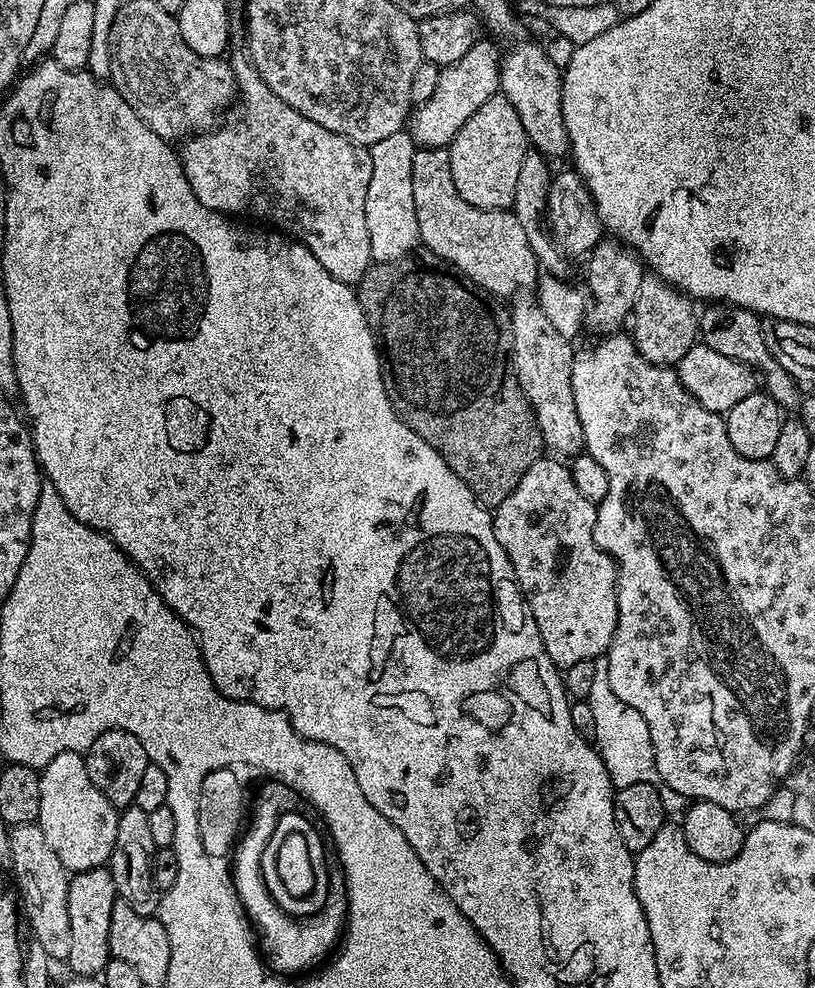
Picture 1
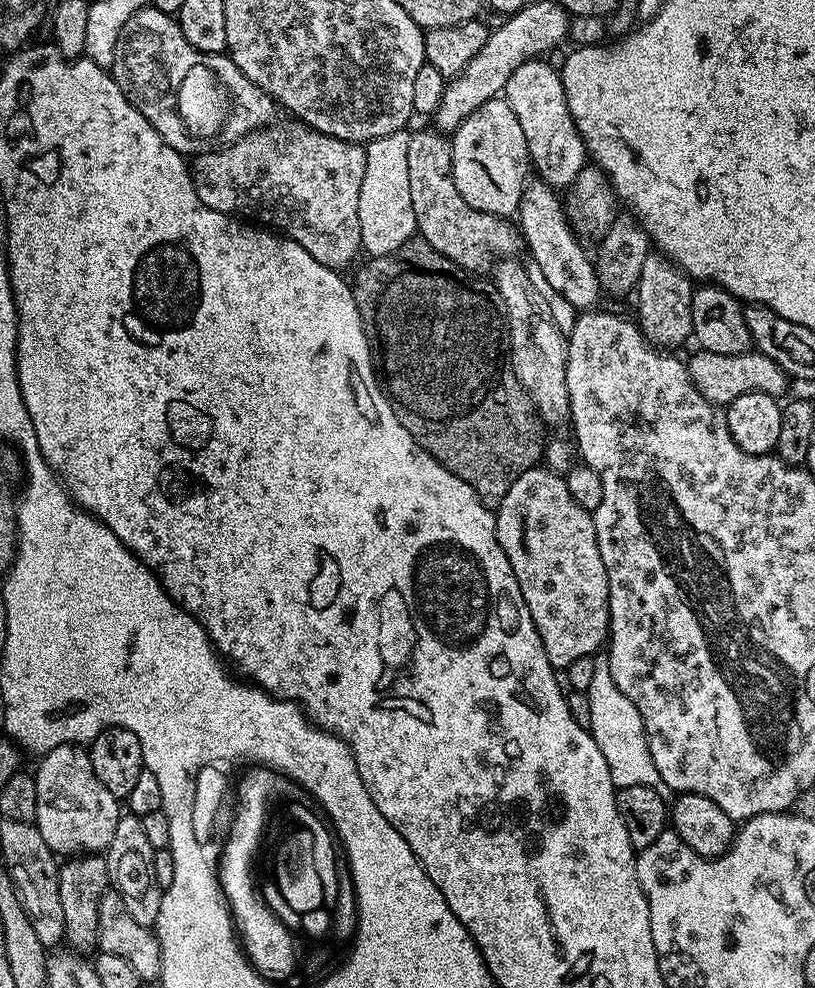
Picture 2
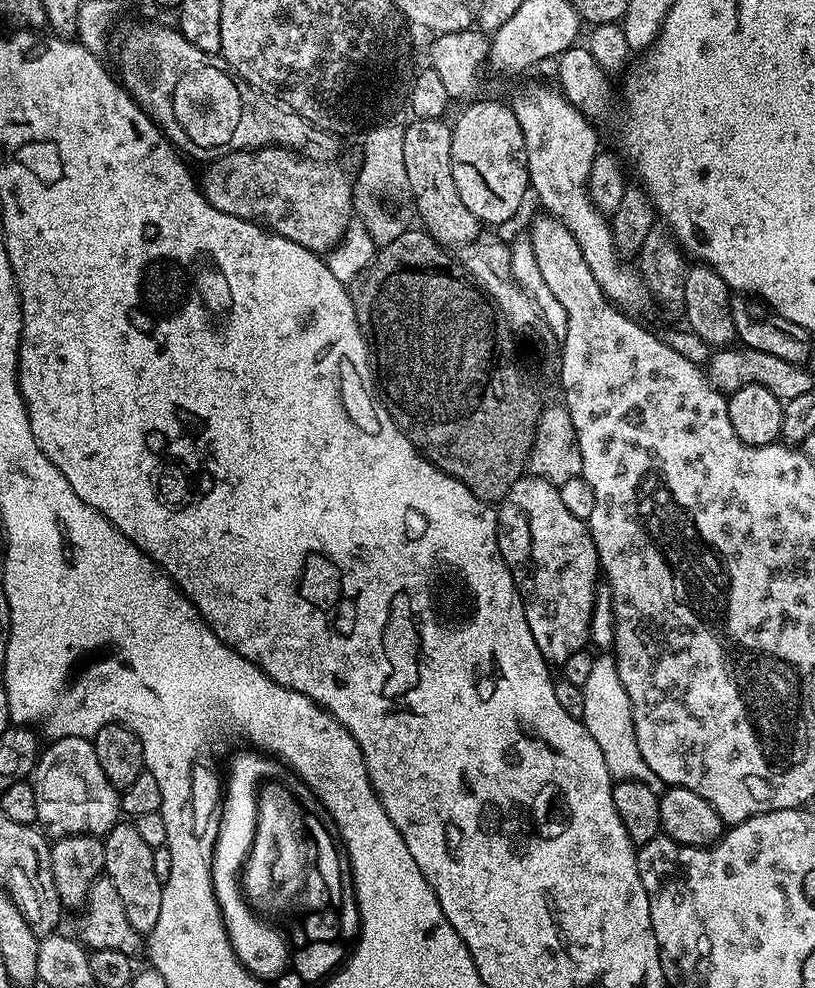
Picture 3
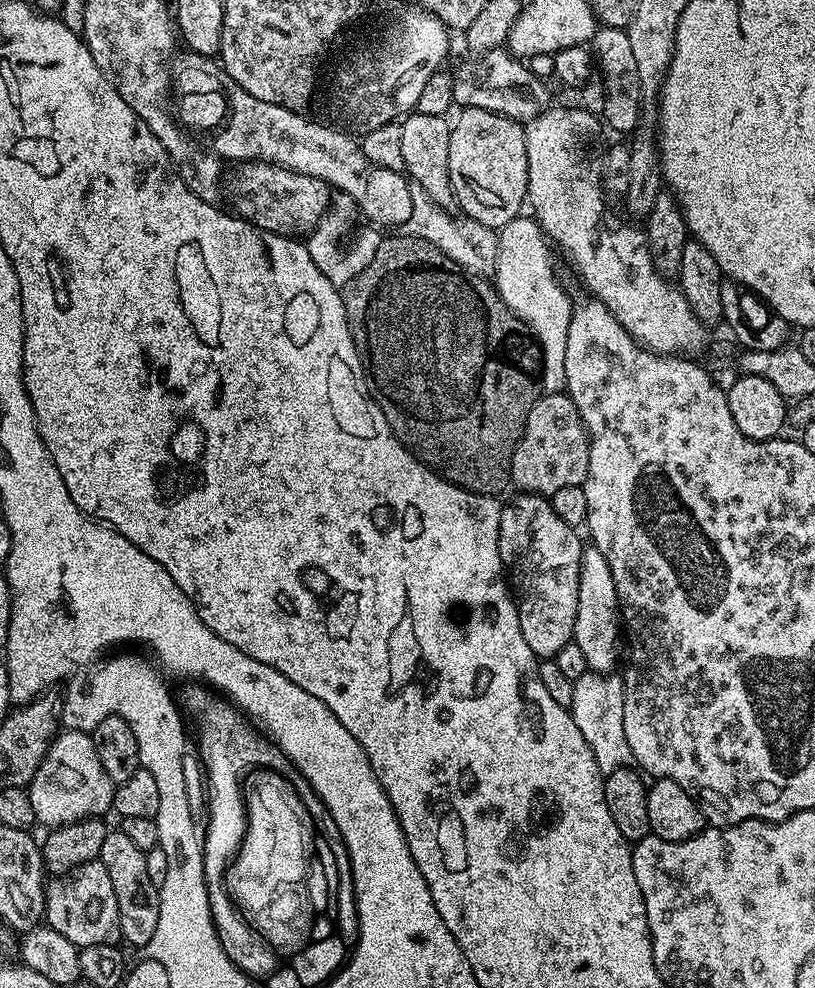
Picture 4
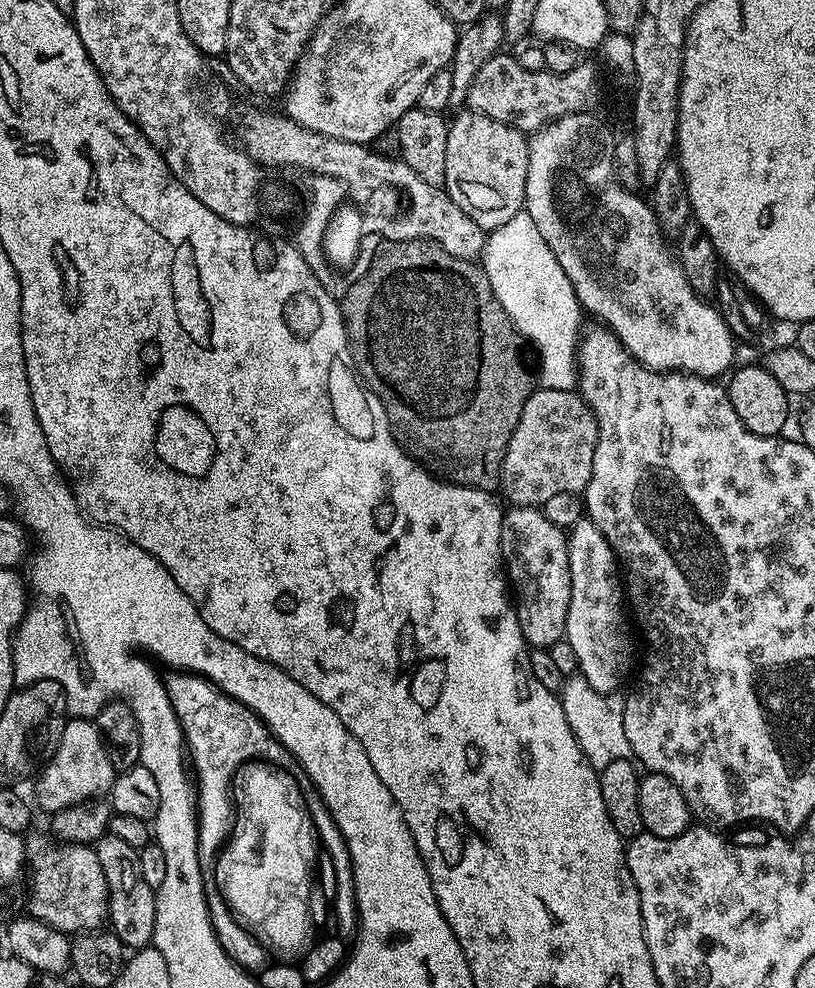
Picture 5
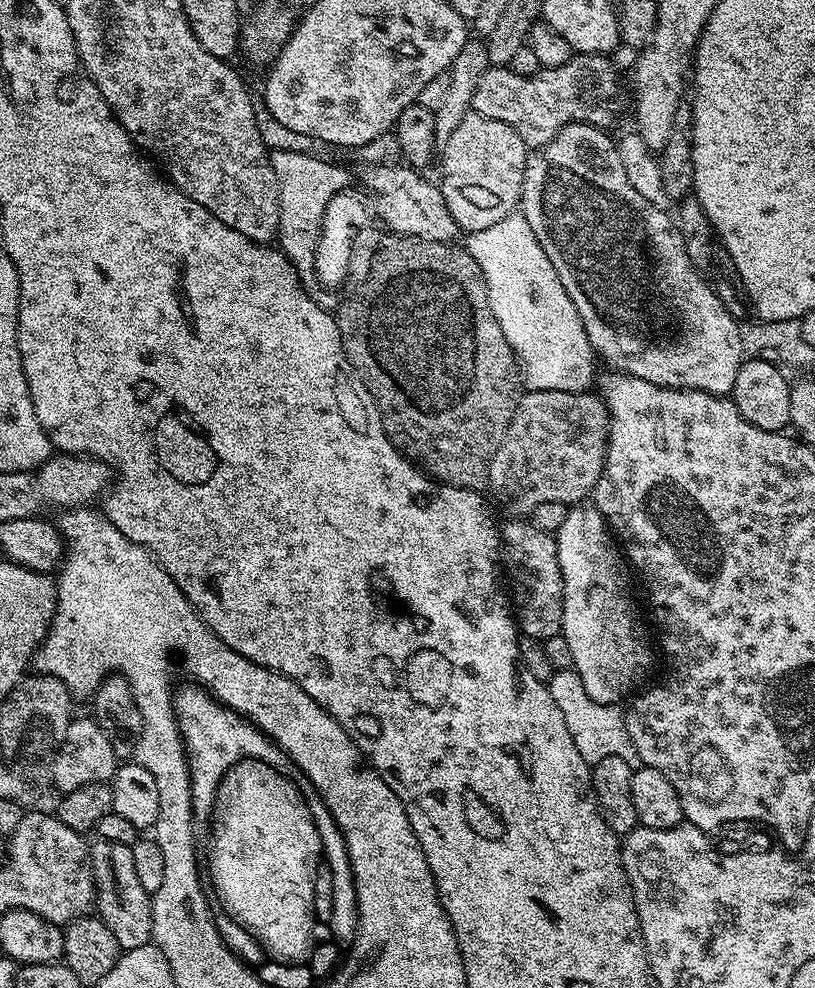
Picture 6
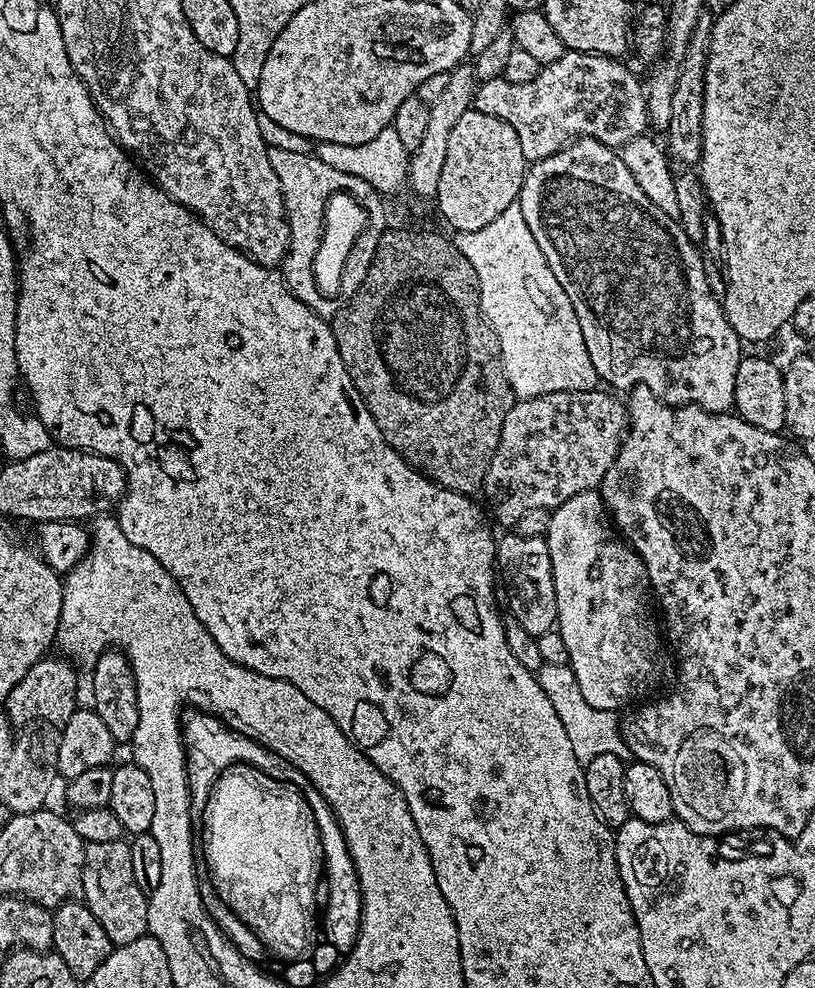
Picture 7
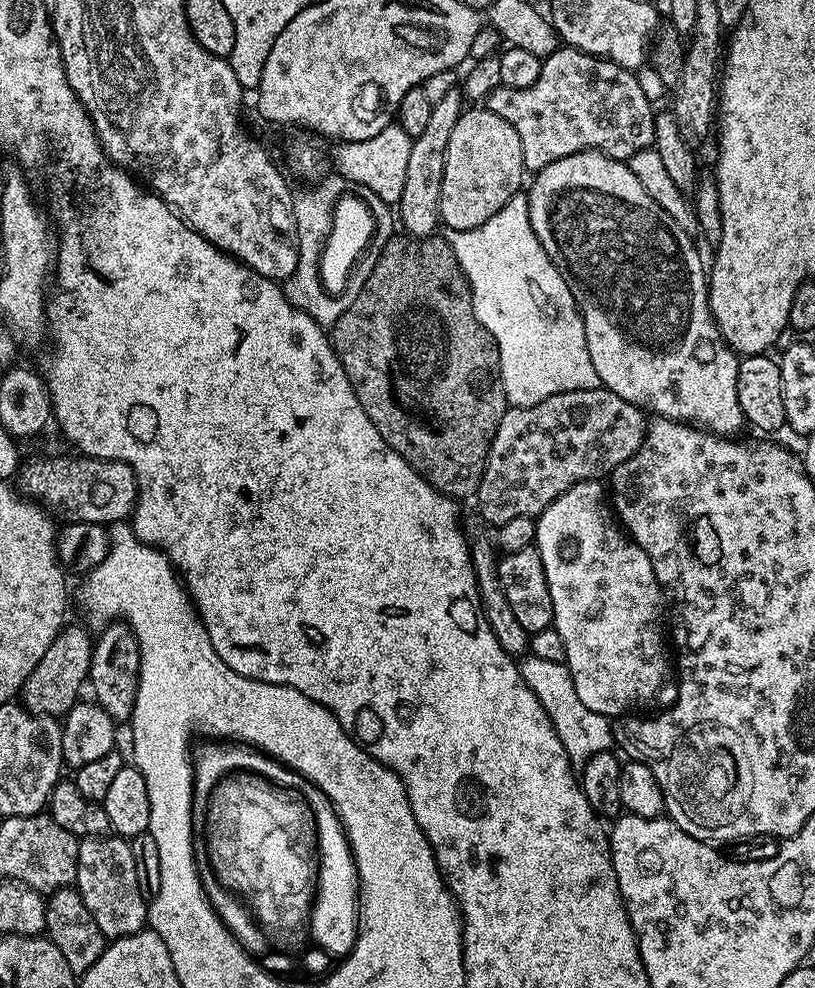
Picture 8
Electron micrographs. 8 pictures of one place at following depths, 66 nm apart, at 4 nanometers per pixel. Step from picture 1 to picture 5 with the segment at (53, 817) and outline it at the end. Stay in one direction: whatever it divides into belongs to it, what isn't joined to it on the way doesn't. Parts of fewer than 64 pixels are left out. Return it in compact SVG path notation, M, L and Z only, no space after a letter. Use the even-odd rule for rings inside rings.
M69 719L55 746L56 753L49 758L48 765L36 784L37 805L40 803L48 814L55 814L83 800L94 800L111 793L112 783L116 781L118 774L110 762L100 729L91 719Z

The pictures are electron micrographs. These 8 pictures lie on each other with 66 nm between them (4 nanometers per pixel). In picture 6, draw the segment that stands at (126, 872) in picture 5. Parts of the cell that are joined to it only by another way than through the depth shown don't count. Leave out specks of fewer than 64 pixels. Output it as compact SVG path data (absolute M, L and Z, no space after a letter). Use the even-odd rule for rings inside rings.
M97 839L95 843L90 848L90 859L92 877L96 883L94 908L100 921L104 923L106 930L110 930L110 934L114 934L114 939L124 952L138 950L138 946L153 943L152 897L149 892L142 890L131 848L101 839Z

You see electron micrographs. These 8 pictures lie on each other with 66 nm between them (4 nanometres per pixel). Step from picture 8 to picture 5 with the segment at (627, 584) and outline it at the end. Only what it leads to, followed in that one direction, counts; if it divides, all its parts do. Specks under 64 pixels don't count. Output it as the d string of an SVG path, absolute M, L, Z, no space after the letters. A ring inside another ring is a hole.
M581 518L567 533L568 562L570 564L570 610L566 614L566 630L564 635L574 646L574 654L578 658L579 675L590 682L590 686L599 692L615 693L616 688L628 676L632 668L632 640L628 637L628 628L624 625L626 616L626 592L622 587L622 568L616 559L616 552L606 542L602 530L594 526L594 522Z

